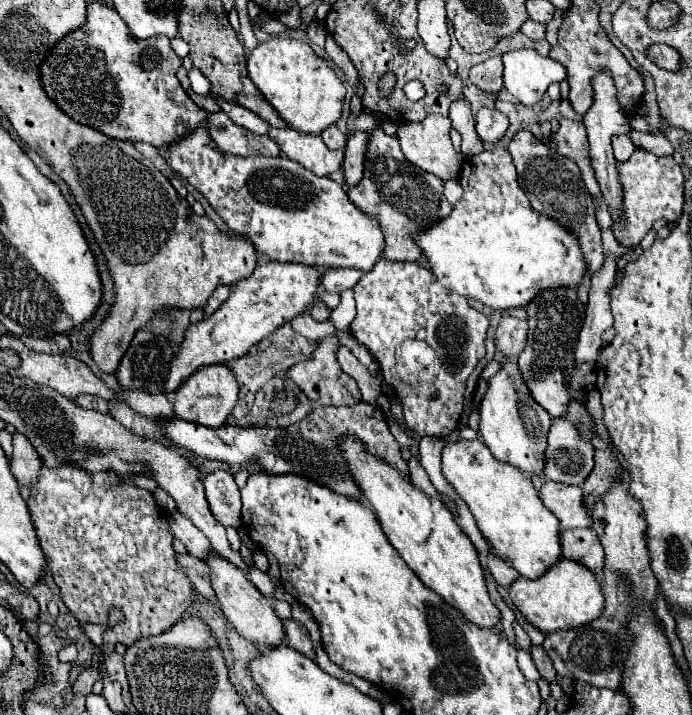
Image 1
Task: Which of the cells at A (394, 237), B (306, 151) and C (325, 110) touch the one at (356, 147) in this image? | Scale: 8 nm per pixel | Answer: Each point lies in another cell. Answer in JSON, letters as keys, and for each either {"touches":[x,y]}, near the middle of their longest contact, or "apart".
{"A":{"touches":[364,162]},"B":{"touches":[343,159]},"C":"apart"}

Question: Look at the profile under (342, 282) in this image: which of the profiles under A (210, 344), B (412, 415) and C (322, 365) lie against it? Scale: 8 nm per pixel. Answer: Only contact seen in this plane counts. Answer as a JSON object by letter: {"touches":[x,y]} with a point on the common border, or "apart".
{"A":{"touches":[320,279]},"B":{"touches":[358,281]},"C":"apart"}

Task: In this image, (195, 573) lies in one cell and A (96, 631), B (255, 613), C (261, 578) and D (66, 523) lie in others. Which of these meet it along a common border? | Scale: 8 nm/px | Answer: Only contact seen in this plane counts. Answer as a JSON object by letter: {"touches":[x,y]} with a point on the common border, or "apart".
{"A":"apart","B":{"touches":[210,580]},"C":"apart","D":{"touches":[186,576]}}

